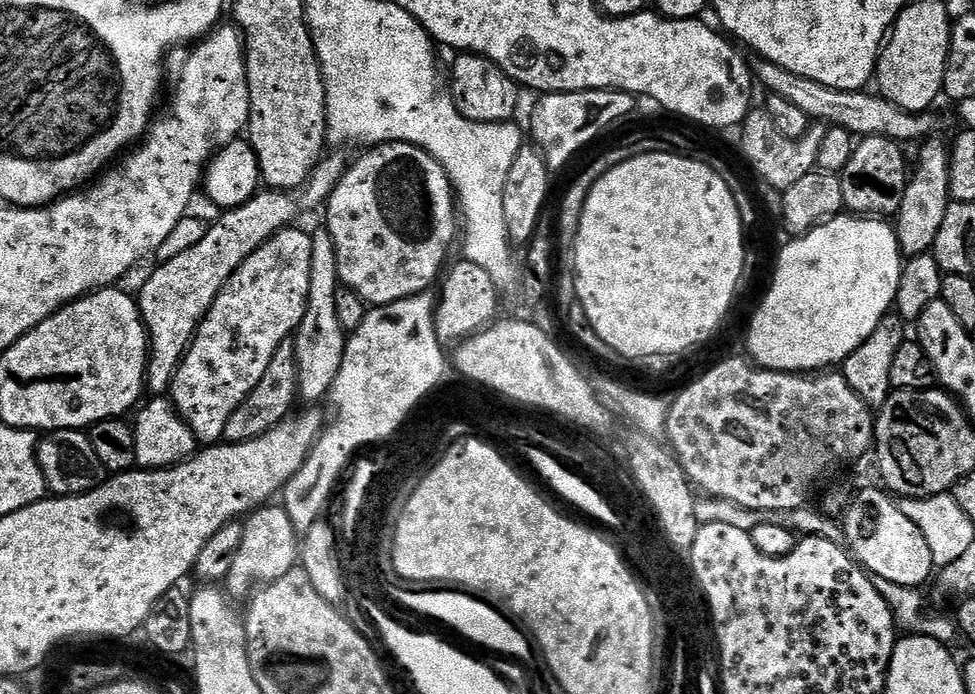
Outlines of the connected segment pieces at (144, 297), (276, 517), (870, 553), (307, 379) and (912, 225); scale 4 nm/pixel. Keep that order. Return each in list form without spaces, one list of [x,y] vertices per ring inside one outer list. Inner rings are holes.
[[[340,150],[331,154],[325,155],[317,164],[299,194],[257,191],[242,206],[229,208],[220,214],[198,246],[190,246],[190,250],[178,254],[178,258],[170,258],[156,266],[160,268],[154,269],[152,277],[141,286],[138,291],[140,317],[148,331],[148,371],[144,373],[144,382],[153,397],[163,397],[171,389],[180,361],[196,335],[196,327],[204,321],[205,314],[212,309],[214,298],[218,298],[218,294],[228,285],[228,279],[236,273],[241,262],[276,232],[295,225],[300,207],[316,208],[319,204],[321,207],[336,189],[350,160]]]
[[[261,506],[243,521],[242,546],[238,546],[238,554],[234,554],[234,566],[230,566],[230,574],[226,581],[226,592],[229,597],[247,597],[254,586],[274,582],[282,578],[282,574],[288,574],[292,568],[297,567],[299,535],[284,507],[272,507]]]
[[[864,488],[853,500],[851,497],[847,501],[842,513],[847,547],[860,567],[873,577],[884,578],[902,587],[923,589],[923,584],[931,576],[933,579],[937,567],[930,554],[930,546],[922,530],[918,530],[918,526],[914,526],[914,522],[902,514],[899,503],[877,488]]]
[[[327,230],[313,231],[312,261],[310,262],[310,294],[306,314],[294,333],[296,350],[296,386],[298,396],[304,402],[320,402],[332,391],[332,383],[342,366],[342,354],[346,334],[338,322],[338,314],[334,311],[334,294],[341,287],[336,266],[334,242]]]
[[[929,138],[919,145],[920,153],[914,156],[914,171],[911,173],[906,194],[902,198],[902,206],[894,217],[896,237],[900,243],[901,253],[905,257],[923,256],[931,253],[934,238],[938,238],[938,230],[946,218],[946,210],[950,203],[950,176],[948,157],[950,148],[947,143]]]

